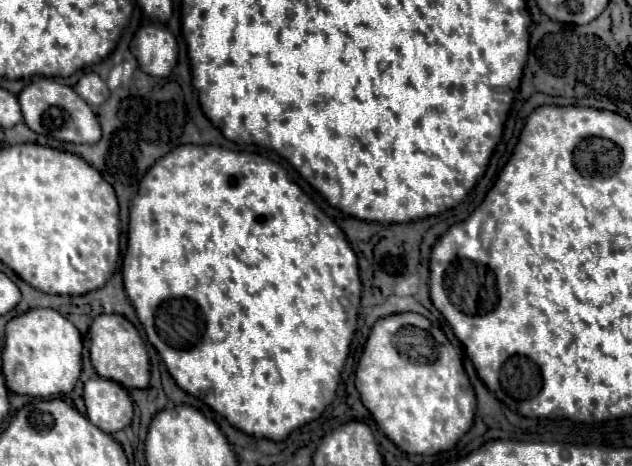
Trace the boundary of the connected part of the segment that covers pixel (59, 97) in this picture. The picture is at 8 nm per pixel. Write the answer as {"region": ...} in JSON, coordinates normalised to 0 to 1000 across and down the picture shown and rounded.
{"region":[[[60,167],[28,202],[28,219],[35,227],[41,270],[57,288],[70,288],[85,300],[114,309],[152,309],[152,300],[158,300],[161,292],[158,262],[152,258],[149,236],[133,223],[133,215],[127,215],[127,206],[111,185],[92,180],[79,167]]]}

